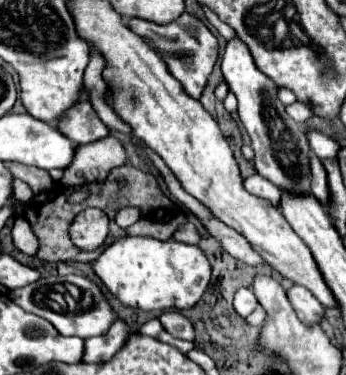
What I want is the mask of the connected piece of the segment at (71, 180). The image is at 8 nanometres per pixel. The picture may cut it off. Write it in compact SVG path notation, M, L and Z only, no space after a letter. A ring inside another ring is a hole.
M108 136L102 140L102 144L94 142L78 146L78 156L74 156L74 164L64 170L64 178L60 182L70 188L104 182L112 168L124 164L128 164L128 156L122 142L114 136Z

